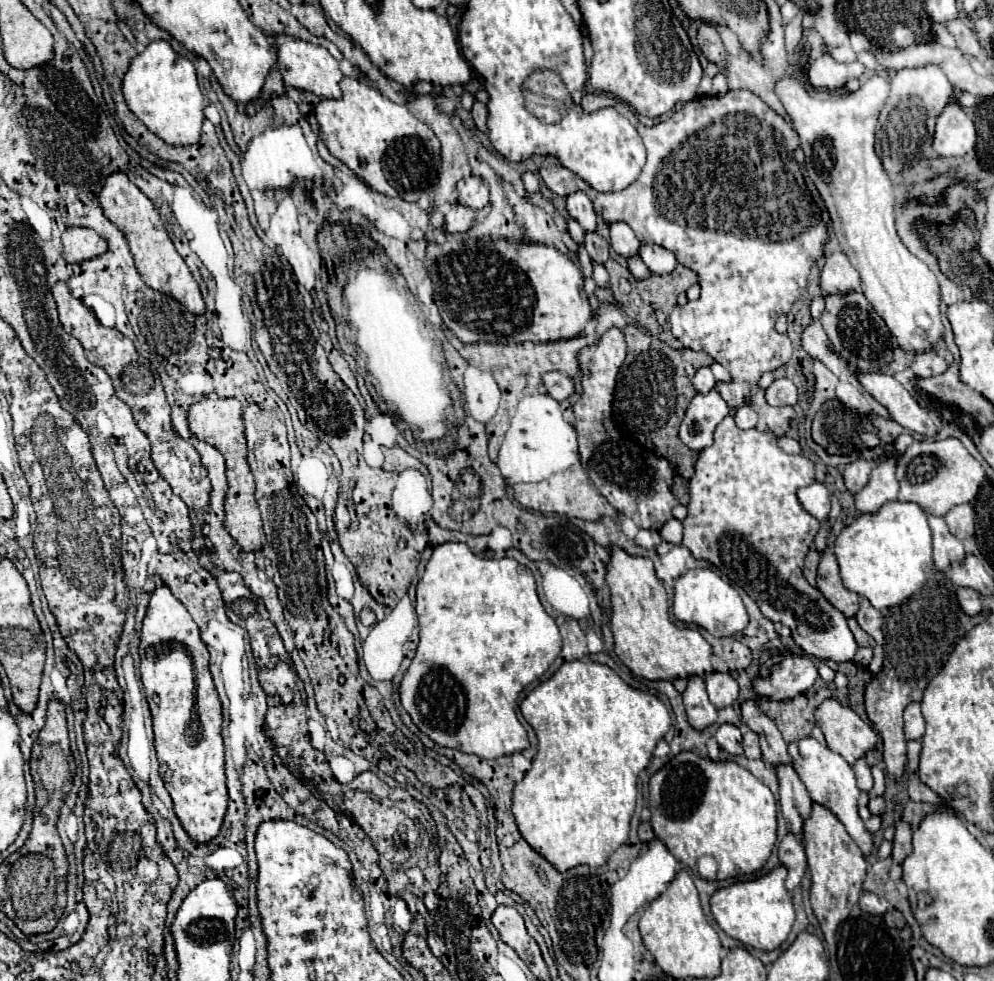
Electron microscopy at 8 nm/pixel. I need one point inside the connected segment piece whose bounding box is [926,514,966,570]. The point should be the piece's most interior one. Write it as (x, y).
(947, 548)

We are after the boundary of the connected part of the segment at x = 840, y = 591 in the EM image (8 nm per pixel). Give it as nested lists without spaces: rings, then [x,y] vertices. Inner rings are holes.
[[[826,550],[818,564],[818,590],[824,594],[824,598],[840,610],[846,618],[856,616],[858,612],[858,594],[844,588],[838,572],[838,562],[830,550]]]

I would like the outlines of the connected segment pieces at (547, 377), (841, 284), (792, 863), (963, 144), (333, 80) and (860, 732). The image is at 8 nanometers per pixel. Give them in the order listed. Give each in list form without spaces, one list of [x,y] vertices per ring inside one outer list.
[[[548,372],[542,376],[542,380],[544,380],[548,394],[552,398],[556,398],[558,402],[562,402],[574,394],[574,382],[562,372]]]
[[[840,250],[826,256],[820,270],[820,288],[824,294],[844,294],[850,290],[860,290],[858,272],[846,262],[846,254]]]
[[[788,832],[784,836],[784,840],[780,842],[778,846],[778,856],[780,856],[780,862],[788,868],[788,878],[786,878],[786,888],[788,890],[794,890],[806,868],[808,868],[808,862],[806,862],[806,852],[804,852],[804,846],[802,846],[802,840],[800,836]]]
[[[950,102],[944,106],[942,114],[936,118],[936,130],[932,148],[938,156],[952,158],[964,156],[976,146],[974,122],[966,116],[960,104]]]
[[[276,38],[278,48],[278,68],[284,76],[286,86],[294,86],[298,90],[314,92],[320,98],[342,98],[340,80],[344,74],[338,68],[338,60],[322,46],[294,40],[294,38]]]
[[[826,698],[814,710],[814,716],[830,750],[838,752],[848,764],[854,764],[876,744],[876,732],[872,726],[836,698]]]

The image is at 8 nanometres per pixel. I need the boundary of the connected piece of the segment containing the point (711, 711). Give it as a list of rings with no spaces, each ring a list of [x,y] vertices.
[[[700,676],[688,678],[688,688],[684,690],[684,706],[686,706],[688,722],[696,730],[704,730],[712,722],[716,722],[716,708],[708,698],[704,678]]]

